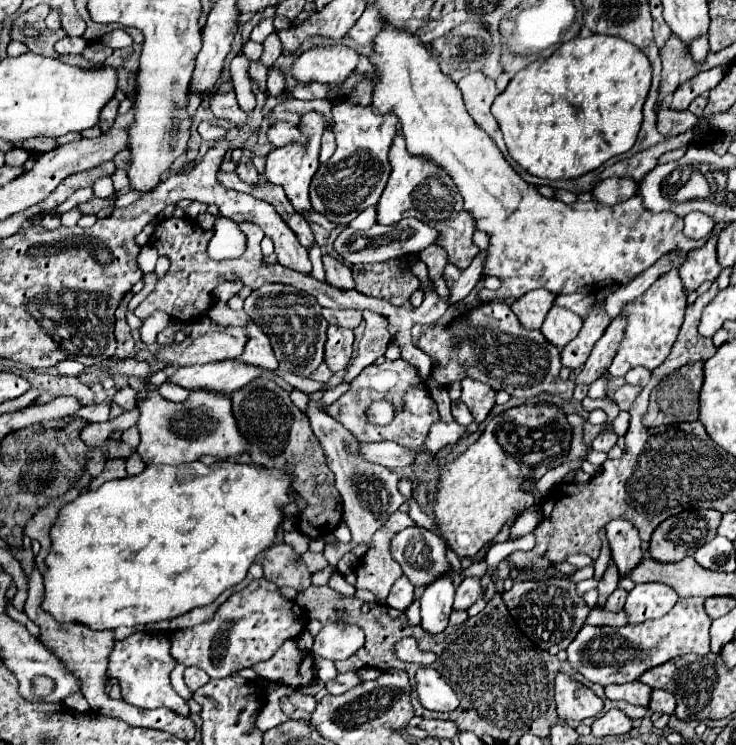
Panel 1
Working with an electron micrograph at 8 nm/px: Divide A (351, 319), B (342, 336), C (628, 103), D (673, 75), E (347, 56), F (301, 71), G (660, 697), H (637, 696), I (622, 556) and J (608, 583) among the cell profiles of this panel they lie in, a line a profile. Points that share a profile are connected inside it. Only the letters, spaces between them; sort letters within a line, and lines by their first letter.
A
B
C
D
E F
G
H
I
J

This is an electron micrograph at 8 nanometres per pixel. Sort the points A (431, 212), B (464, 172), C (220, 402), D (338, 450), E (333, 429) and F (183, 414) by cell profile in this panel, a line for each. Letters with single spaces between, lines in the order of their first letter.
A
B
C F
D E

